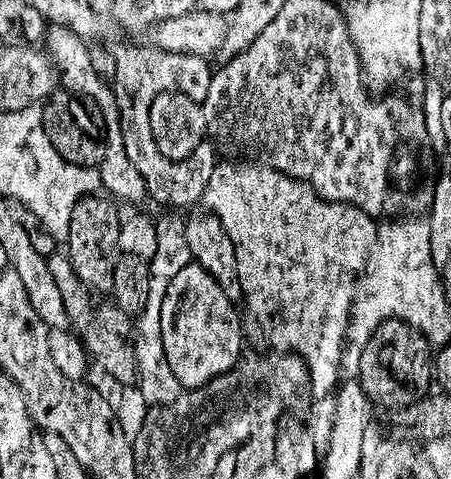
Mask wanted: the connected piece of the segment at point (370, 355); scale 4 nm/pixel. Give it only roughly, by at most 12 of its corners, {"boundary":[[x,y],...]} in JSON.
{"boundary":[[384,320],[356,379],[370,405],[411,406],[435,376],[431,345]]}

